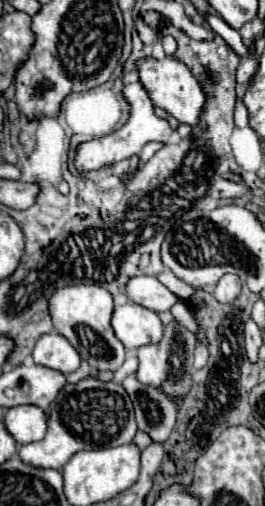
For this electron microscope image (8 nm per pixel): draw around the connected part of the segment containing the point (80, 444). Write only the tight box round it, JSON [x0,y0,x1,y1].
[18,379,136,469]

